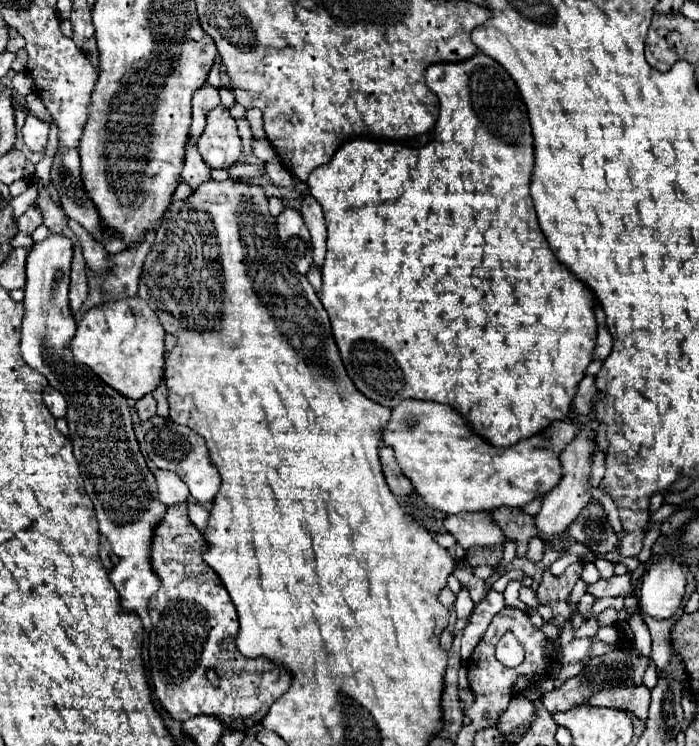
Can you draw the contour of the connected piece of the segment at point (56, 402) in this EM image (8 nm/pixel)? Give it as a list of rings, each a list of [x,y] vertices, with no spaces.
[[[47,386],[43,390],[43,402],[49,408],[49,412],[53,414],[53,418],[65,418],[65,410],[67,410],[65,398],[57,390],[53,390],[51,386]]]

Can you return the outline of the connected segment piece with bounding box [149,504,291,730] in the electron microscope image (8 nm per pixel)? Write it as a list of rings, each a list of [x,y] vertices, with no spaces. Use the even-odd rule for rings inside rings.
[[[187,504],[167,506],[165,516],[153,530],[151,540],[151,568],[161,580],[161,588],[149,600],[149,614],[153,620],[153,628],[149,632],[149,674],[155,686],[155,696],[165,712],[173,720],[185,722],[193,716],[207,714],[215,716],[231,730],[247,730],[263,720],[269,706],[289,690],[289,672],[279,670],[267,658],[249,660],[245,658],[237,646],[237,612],[235,606],[223,588],[219,576],[205,564],[201,552],[207,550],[207,544],[201,532],[187,518]],[[207,670],[215,670],[219,676],[219,686],[213,686],[207,680]]]

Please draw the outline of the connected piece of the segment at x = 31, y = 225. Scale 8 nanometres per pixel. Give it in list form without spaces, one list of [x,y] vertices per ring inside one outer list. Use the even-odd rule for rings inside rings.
[[[33,204],[23,216],[19,216],[19,230],[25,234],[33,234],[33,230],[41,224],[41,212],[37,210],[37,206]]]

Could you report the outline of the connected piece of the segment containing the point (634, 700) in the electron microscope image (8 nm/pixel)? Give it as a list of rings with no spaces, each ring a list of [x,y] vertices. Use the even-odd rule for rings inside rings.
[[[629,686],[629,688],[611,688],[597,692],[597,696],[591,696],[585,704],[589,706],[605,706],[605,708],[619,708],[625,712],[631,712],[639,720],[647,720],[649,716],[649,700],[651,692],[641,686]]]

